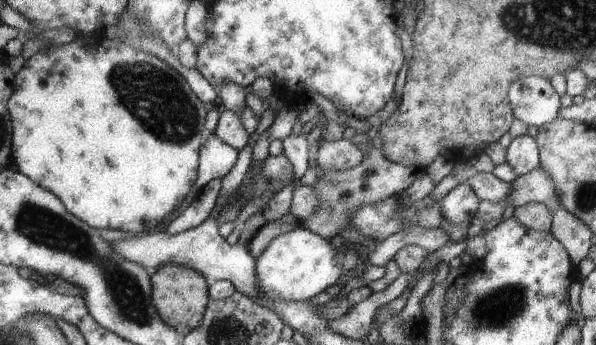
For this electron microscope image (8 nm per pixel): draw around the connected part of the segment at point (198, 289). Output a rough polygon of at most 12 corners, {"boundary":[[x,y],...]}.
{"boundary":[[161,263],[150,276],[158,315],[194,329],[207,304],[195,269]]}

